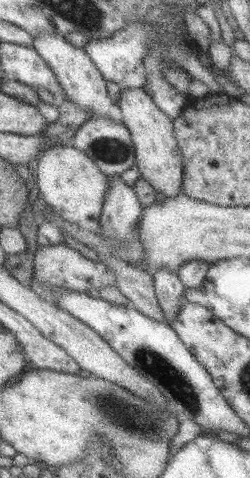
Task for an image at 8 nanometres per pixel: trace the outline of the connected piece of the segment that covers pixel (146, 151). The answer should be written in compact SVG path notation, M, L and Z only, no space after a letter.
M126 82L117 103L122 112L122 123L130 132L136 150L136 164L142 177L146 178L157 192L162 192L167 197L183 193L183 157L175 136L174 120L154 103L141 85Z

